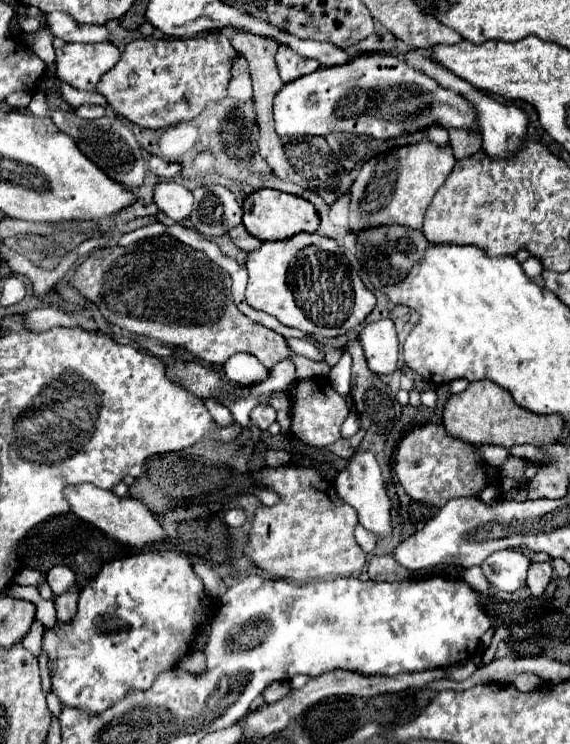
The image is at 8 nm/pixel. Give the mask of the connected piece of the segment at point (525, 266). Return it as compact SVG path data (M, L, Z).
M530 257L528 261L522 263L522 271L532 279L532 277L536 277L536 275L542 273L542 265L540 265L540 261L536 257Z

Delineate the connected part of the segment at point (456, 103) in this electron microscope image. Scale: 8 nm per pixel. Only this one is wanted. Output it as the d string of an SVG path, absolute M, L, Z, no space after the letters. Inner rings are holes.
M372 53L358 55L344 65L320 67L286 83L274 97L274 123L280 137L348 131L374 139L392 139L428 129L434 123L444 129L476 133L476 109L460 93L444 89L426 73L408 67L404 59Z

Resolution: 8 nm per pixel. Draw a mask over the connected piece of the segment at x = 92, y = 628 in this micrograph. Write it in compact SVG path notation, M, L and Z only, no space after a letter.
M154 551L130 557L118 557L100 569L100 573L80 591L78 613L72 623L58 621L56 629L44 631L42 647L50 655L52 689L68 707L102 713L130 689L148 689L158 673L172 669L180 653L188 651L198 627L198 613L210 607L202 581L194 573L190 561L176 551Z

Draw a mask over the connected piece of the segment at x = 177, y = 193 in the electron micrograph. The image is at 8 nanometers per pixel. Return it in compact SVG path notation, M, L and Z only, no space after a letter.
M164 181L154 187L154 203L168 219L184 221L190 217L194 197L186 187L174 181Z

